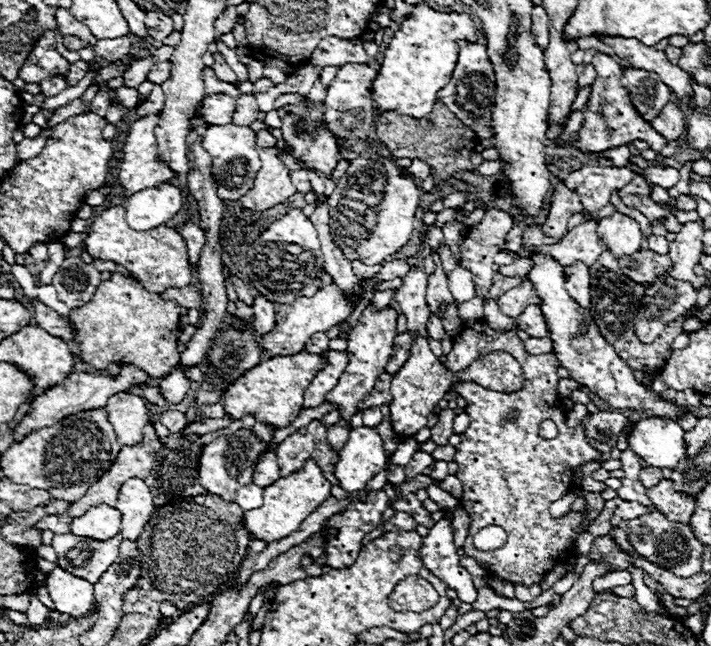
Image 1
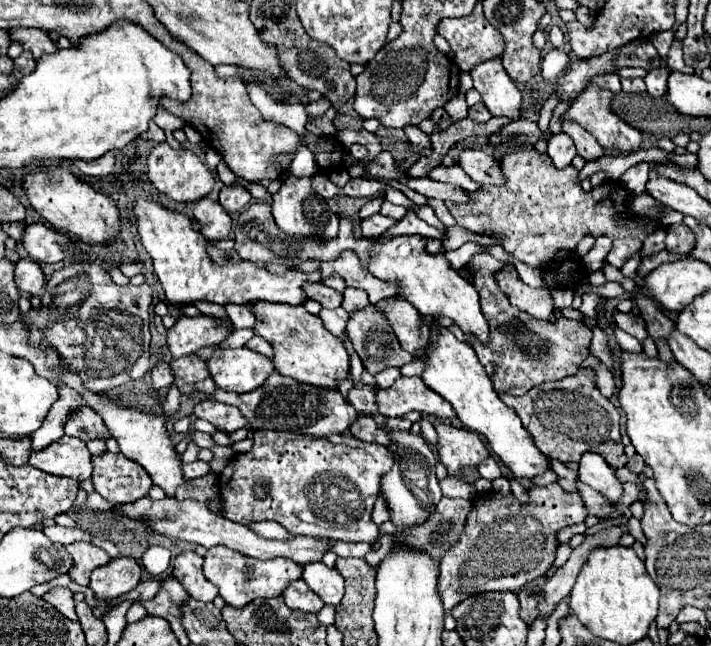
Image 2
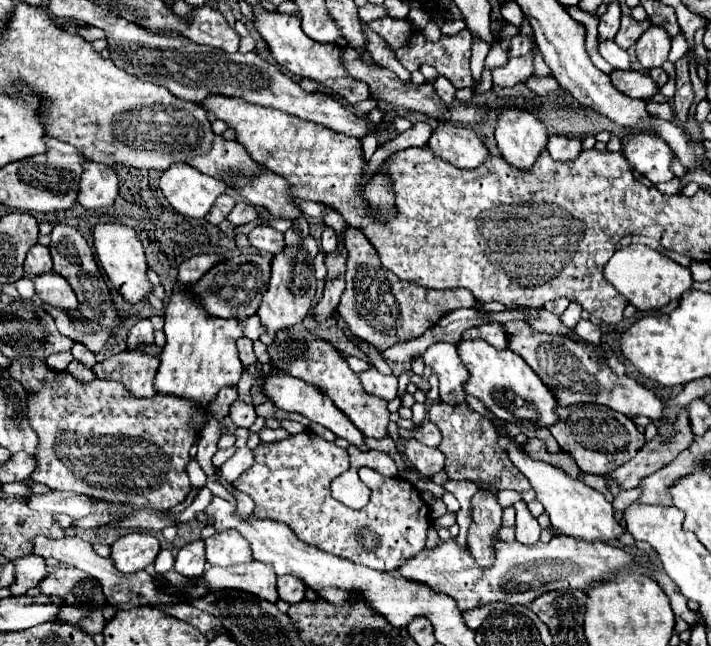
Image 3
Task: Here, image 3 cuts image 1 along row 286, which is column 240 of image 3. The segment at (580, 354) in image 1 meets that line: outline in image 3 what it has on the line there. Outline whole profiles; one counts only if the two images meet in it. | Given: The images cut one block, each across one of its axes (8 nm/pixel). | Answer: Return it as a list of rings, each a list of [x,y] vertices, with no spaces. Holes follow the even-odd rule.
[[[226,530],[206,540],[206,560],[212,566],[236,566],[252,562],[252,552],[240,532]]]

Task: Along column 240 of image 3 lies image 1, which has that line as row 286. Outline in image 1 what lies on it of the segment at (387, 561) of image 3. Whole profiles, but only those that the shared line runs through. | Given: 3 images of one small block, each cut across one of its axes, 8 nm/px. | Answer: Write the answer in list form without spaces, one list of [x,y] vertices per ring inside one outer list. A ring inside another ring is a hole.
[[[494,208],[484,214],[480,224],[470,226],[470,232],[460,248],[458,266],[472,272],[476,296],[488,294],[496,274],[496,270],[492,270],[494,256],[504,250],[506,234],[512,230],[512,226],[514,216]]]

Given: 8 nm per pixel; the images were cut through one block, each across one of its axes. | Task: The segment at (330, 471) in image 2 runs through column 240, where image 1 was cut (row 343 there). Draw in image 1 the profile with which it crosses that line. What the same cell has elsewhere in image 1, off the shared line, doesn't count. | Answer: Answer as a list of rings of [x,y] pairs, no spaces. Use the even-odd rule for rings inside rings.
[[[478,320],[454,338],[454,348],[444,364],[452,370],[464,370],[472,364],[472,360],[476,360],[476,356],[492,350],[512,352],[512,356],[520,360],[526,380],[524,388],[512,394],[488,392],[472,382],[456,384],[454,388],[454,392],[466,400],[466,414],[470,416],[470,426],[464,430],[454,456],[454,462],[458,464],[456,476],[464,486],[460,504],[472,520],[464,552],[484,564],[490,576],[512,584],[532,586],[540,584],[560,562],[568,562],[568,572],[574,570],[574,542],[598,518],[606,502],[600,492],[588,492],[574,484],[576,468],[590,460],[600,460],[602,452],[590,446],[584,426],[566,426],[566,414],[558,398],[558,358],[554,354],[530,356],[524,350],[524,342],[516,336],[516,330],[494,330],[486,320]],[[542,420],[552,420],[560,434],[552,440],[544,440],[538,434]],[[576,490],[586,500],[584,508],[580,512],[568,512],[566,516],[552,518],[548,512],[550,504]],[[490,524],[504,528],[508,542],[500,550],[484,552],[474,546],[472,536]]]

